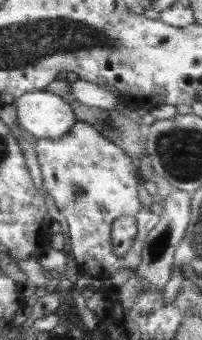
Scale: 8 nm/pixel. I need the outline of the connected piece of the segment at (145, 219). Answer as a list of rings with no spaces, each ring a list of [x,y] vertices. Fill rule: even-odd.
[[[81,120],[59,140],[37,137],[34,149],[42,168],[44,188],[69,226],[71,249],[80,274],[102,281],[125,268],[135,272],[143,262],[143,246],[149,234],[160,224],[162,215],[143,212],[147,208],[139,200],[139,169],[133,164],[133,157],[101,134],[97,127]],[[125,215],[137,219],[139,235],[131,250],[121,258],[113,247],[112,227],[119,217]]]

